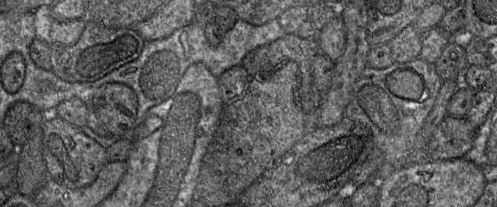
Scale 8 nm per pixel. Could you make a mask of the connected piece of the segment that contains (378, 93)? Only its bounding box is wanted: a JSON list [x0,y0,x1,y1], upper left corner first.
[344,58,443,169]

